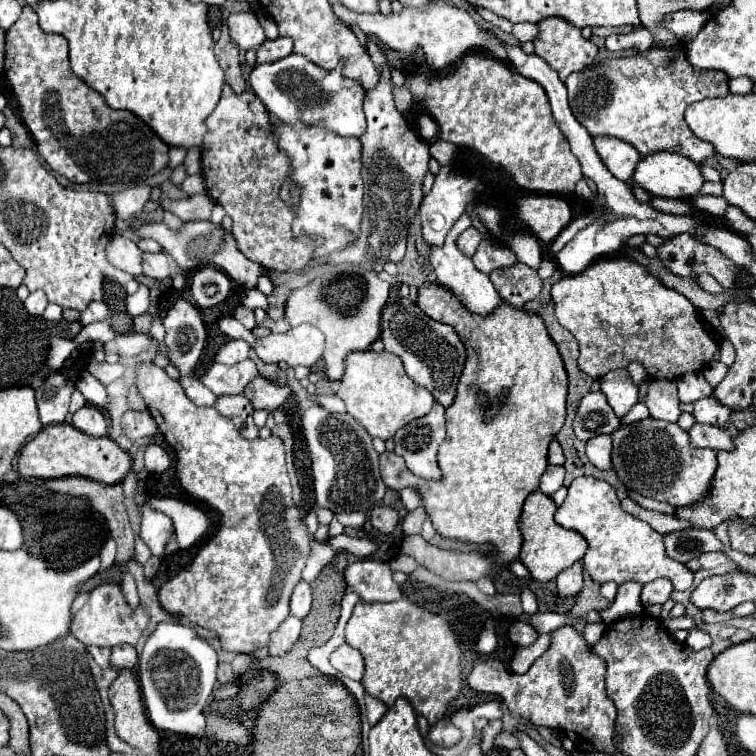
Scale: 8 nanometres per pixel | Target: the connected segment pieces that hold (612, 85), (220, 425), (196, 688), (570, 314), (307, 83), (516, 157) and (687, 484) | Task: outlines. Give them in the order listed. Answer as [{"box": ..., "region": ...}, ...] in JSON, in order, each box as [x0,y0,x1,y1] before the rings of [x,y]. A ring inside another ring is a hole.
[{"box":[566,45,730,163],"region":[[[682,45],[674,49],[652,47],[644,55],[608,59],[596,67],[572,73],[566,79],[566,87],[574,117],[578,117],[592,137],[610,135],[624,139],[644,157],[668,151],[690,157],[696,163],[714,155],[714,149],[706,141],[692,137],[684,121],[684,111],[696,101],[726,97],[730,93],[729,77],[724,72],[690,69],[686,57],[682,57]]]},{"box":[136,363,310,653],"region":[[[152,363],[138,367],[136,385],[148,405],[148,411],[158,423],[158,429],[178,453],[176,469],[182,487],[192,497],[214,507],[220,515],[218,531],[206,541],[206,545],[200,547],[192,565],[162,585],[158,593],[160,603],[168,613],[182,615],[194,625],[216,631],[226,651],[252,653],[258,647],[266,647],[270,633],[276,631],[290,613],[290,595],[294,585],[302,579],[302,567],[310,553],[310,539],[302,513],[292,501],[284,443],[278,437],[258,437],[254,441],[244,439],[214,407],[196,407],[190,397],[186,397],[182,385]]]},{"box":[138,623,218,735],"region":[[[158,623],[158,627],[148,637],[140,653],[140,665],[138,665],[142,697],[144,697],[144,705],[152,725],[160,731],[172,731],[180,735],[204,735],[204,725],[206,725],[204,707],[206,707],[208,695],[216,685],[216,667],[218,667],[216,651],[212,649],[212,645],[200,639],[192,627],[178,625],[178,623],[176,625]]]},{"box":[552,257,718,381],"region":[[[626,257],[598,259],[578,275],[564,275],[552,285],[552,301],[558,323],[578,341],[578,367],[592,379],[602,379],[608,371],[622,369],[628,367],[628,363],[638,361],[650,377],[676,381],[682,373],[706,369],[718,349],[716,341],[704,329],[694,305],[674,289],[666,289],[642,265]]]},{"box":[248,53,366,137],"region":[[[292,53],[274,63],[254,65],[248,81],[266,109],[278,121],[304,121],[308,125],[316,125],[322,121],[328,129],[336,129],[344,137],[360,137],[364,133],[362,103],[366,91],[356,81],[342,77],[342,65],[338,65],[338,69],[326,71],[308,61],[304,55]]]},{"box":[408,53,582,193],"region":[[[470,53],[460,61],[458,69],[452,75],[440,79],[416,73],[410,77],[408,85],[410,91],[416,93],[416,101],[436,119],[440,127],[440,139],[478,151],[490,163],[502,169],[508,181],[514,181],[522,189],[546,193],[574,193],[576,181],[582,179],[580,163],[570,151],[570,145],[562,135],[556,119],[552,117],[546,91],[536,81],[522,77],[505,62],[496,61],[490,55]]]},{"box":[612,417,716,507],"region":[[[648,417],[634,425],[618,427],[612,437],[612,465],[618,479],[628,489],[658,501],[666,501],[674,507],[692,505],[708,493],[716,471],[716,451],[694,447],[688,433],[676,423],[664,423]]]}]

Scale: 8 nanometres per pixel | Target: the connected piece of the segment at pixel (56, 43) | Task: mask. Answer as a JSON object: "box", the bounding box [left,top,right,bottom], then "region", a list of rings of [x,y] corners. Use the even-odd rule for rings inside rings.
{"box":[6,7,170,183],"region":[[[24,7],[18,23],[14,23],[6,33],[6,79],[10,81],[14,95],[20,105],[20,115],[36,141],[38,153],[44,161],[70,179],[72,183],[132,183],[144,181],[146,177],[158,173],[168,163],[170,147],[156,135],[148,125],[144,125],[134,113],[110,109],[102,95],[90,89],[82,79],[78,79],[68,63],[68,41],[62,35],[44,33],[38,25],[38,17],[32,7]]]}

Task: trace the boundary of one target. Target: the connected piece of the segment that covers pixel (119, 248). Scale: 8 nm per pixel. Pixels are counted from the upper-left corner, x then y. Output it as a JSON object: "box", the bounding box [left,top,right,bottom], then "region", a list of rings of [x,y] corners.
{"box":[106,235,142,277],"region":[[[114,235],[110,241],[110,247],[106,247],[106,253],[110,257],[110,263],[114,263],[118,269],[134,277],[142,275],[142,251],[132,239]]]}

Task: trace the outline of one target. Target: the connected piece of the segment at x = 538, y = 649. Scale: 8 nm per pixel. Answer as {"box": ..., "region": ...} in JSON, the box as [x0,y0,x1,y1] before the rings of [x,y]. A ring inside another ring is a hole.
{"box":[512,635,550,673],"region":[[[540,635],[532,645],[528,647],[520,647],[512,659],[512,671],[514,673],[526,673],[528,667],[550,647],[550,637],[546,635]]]}

